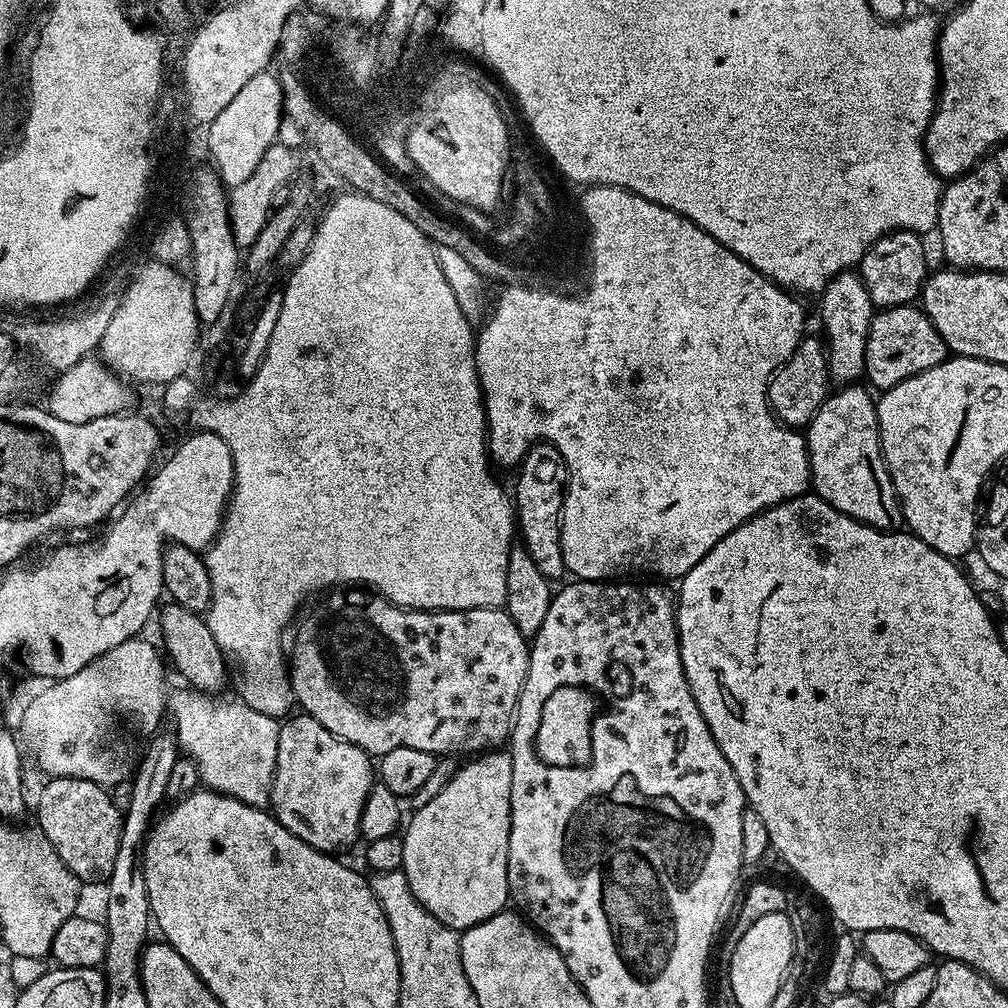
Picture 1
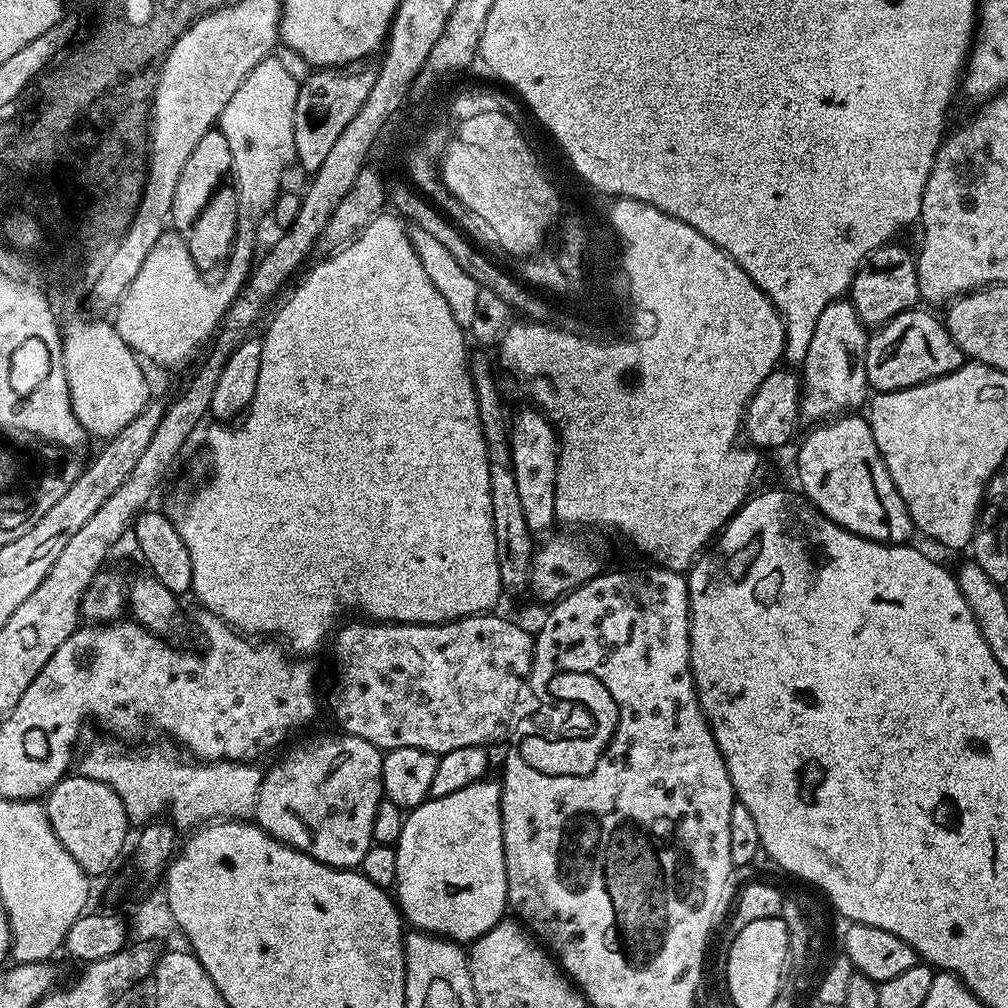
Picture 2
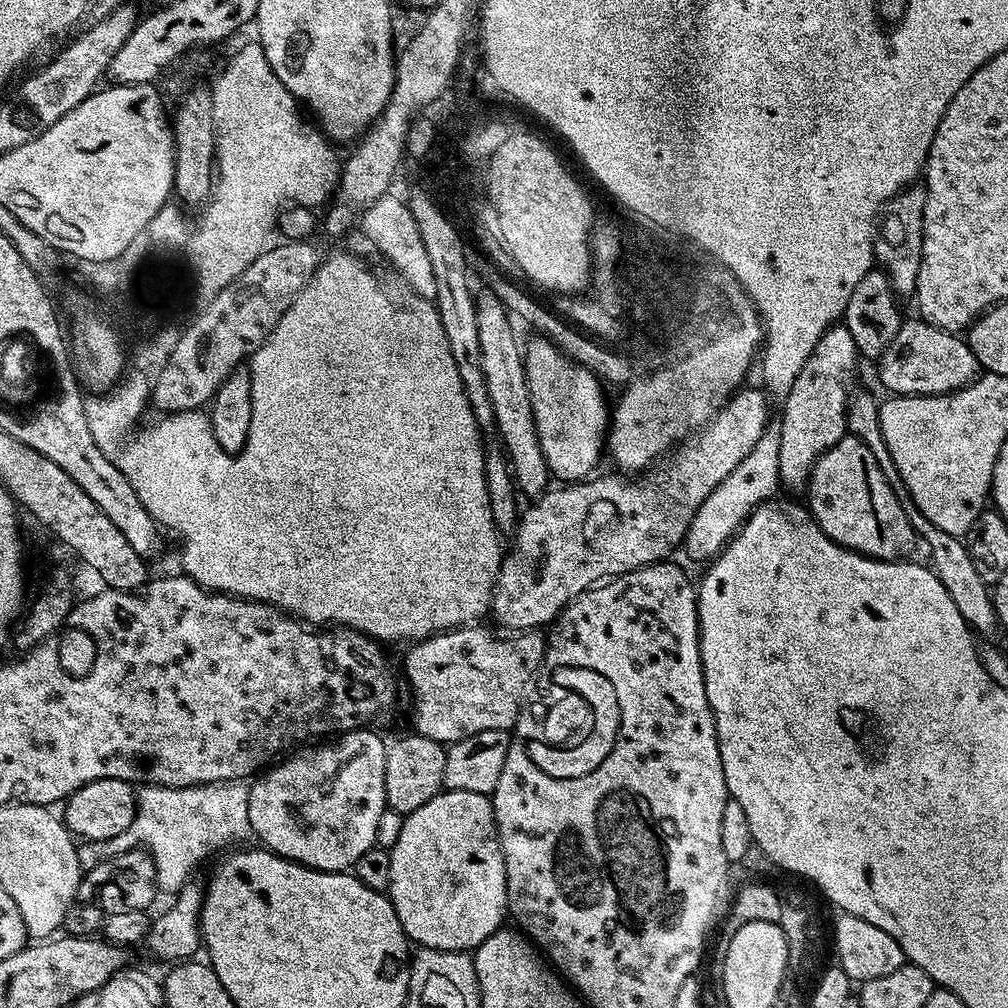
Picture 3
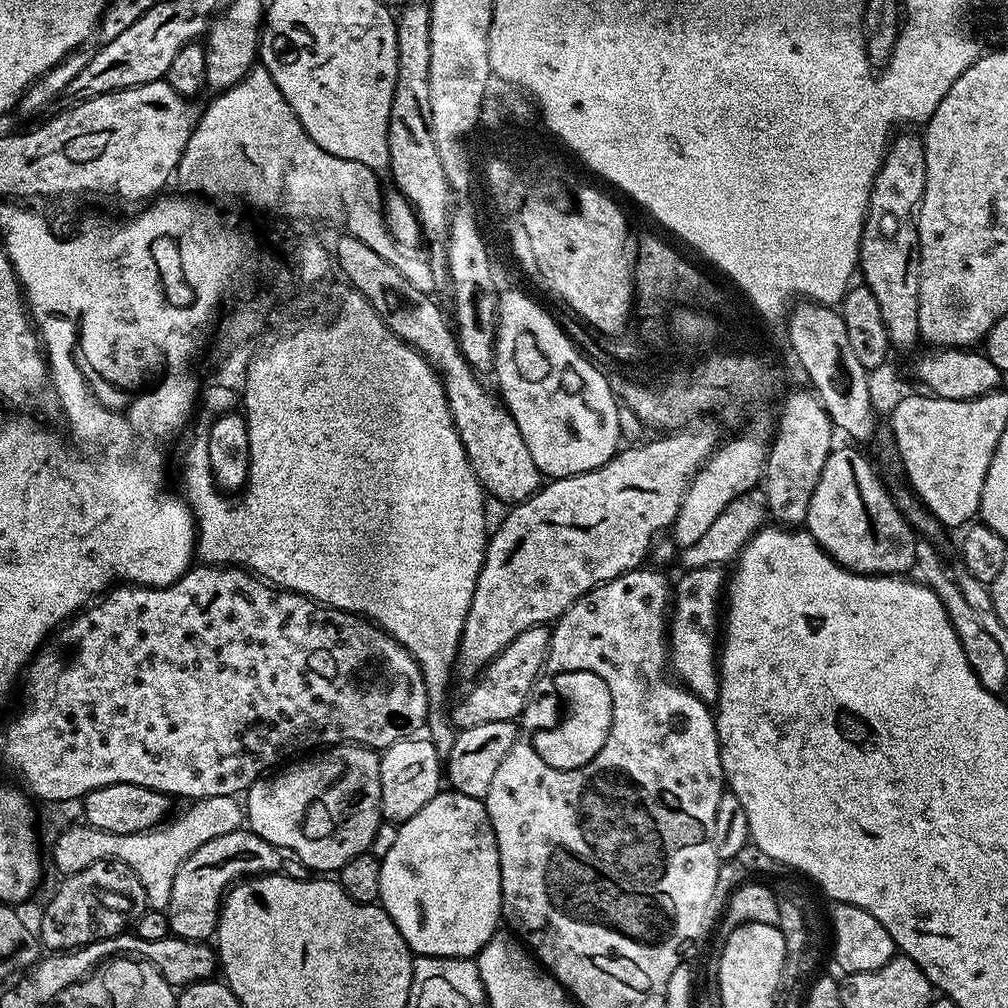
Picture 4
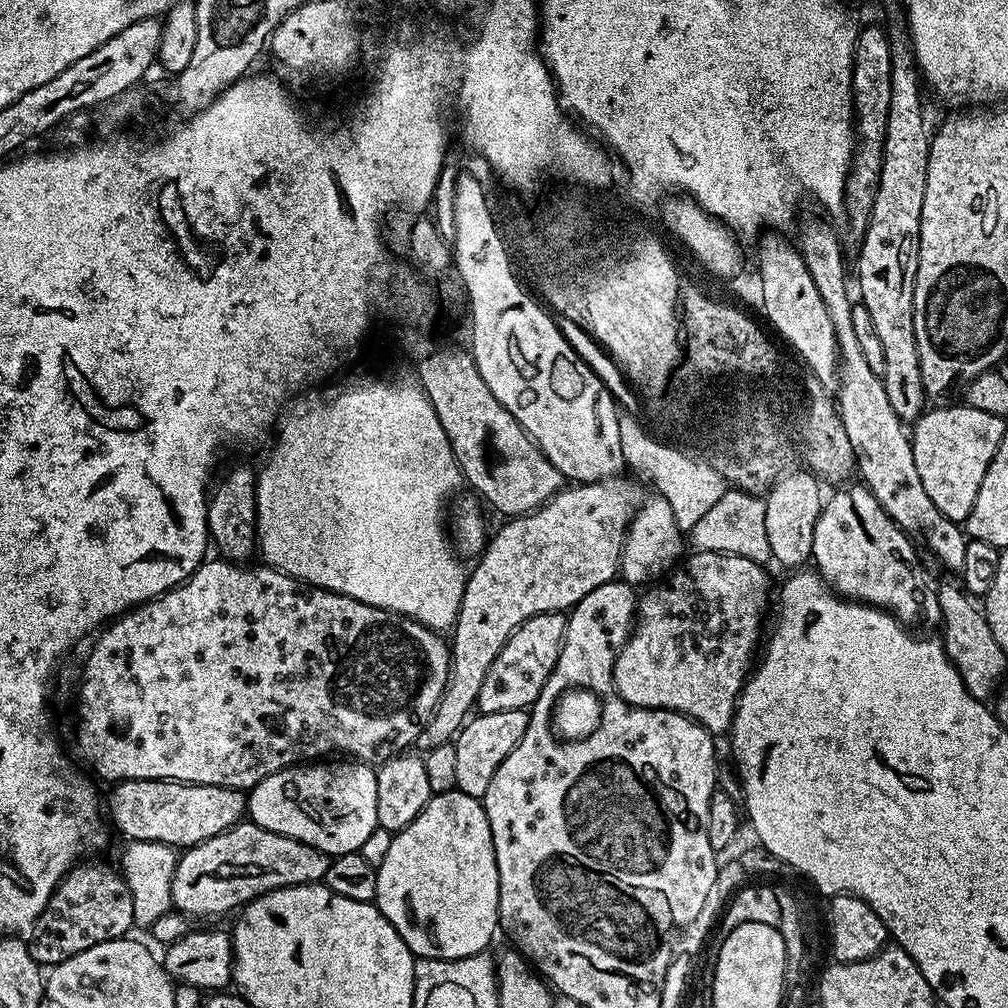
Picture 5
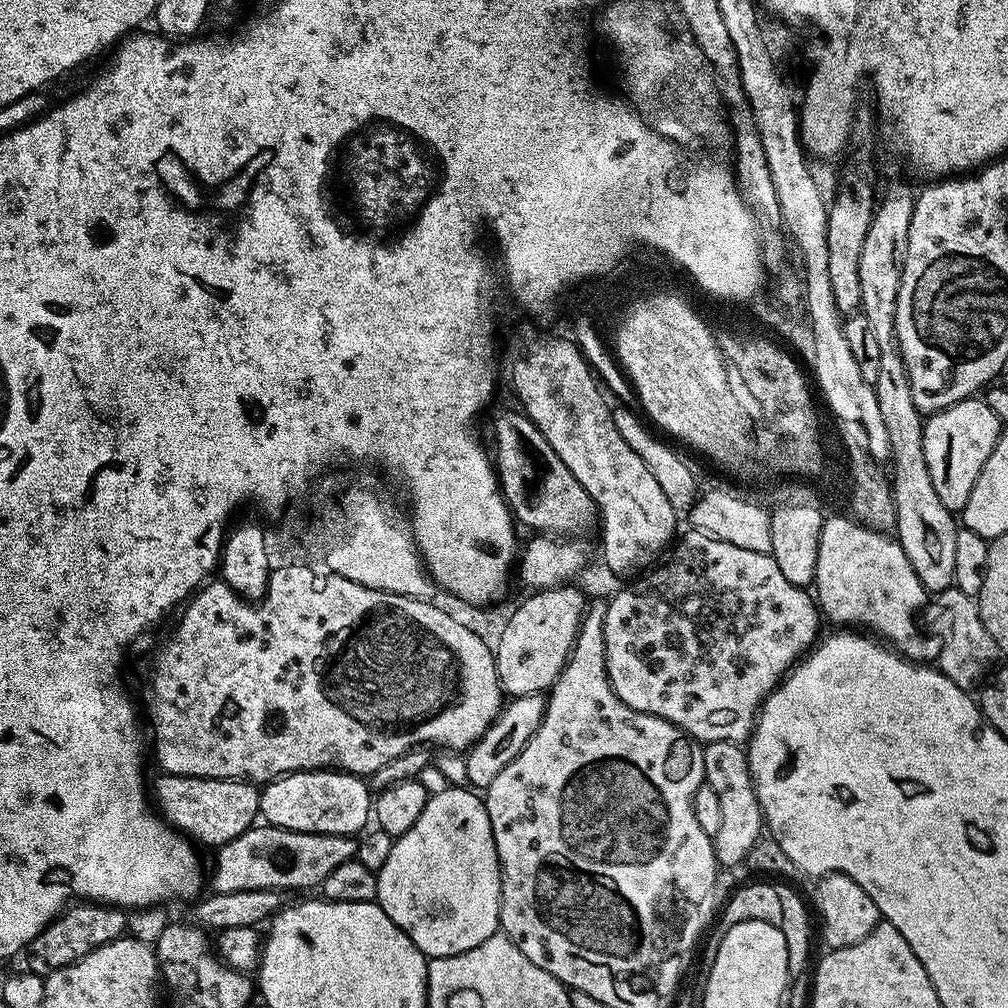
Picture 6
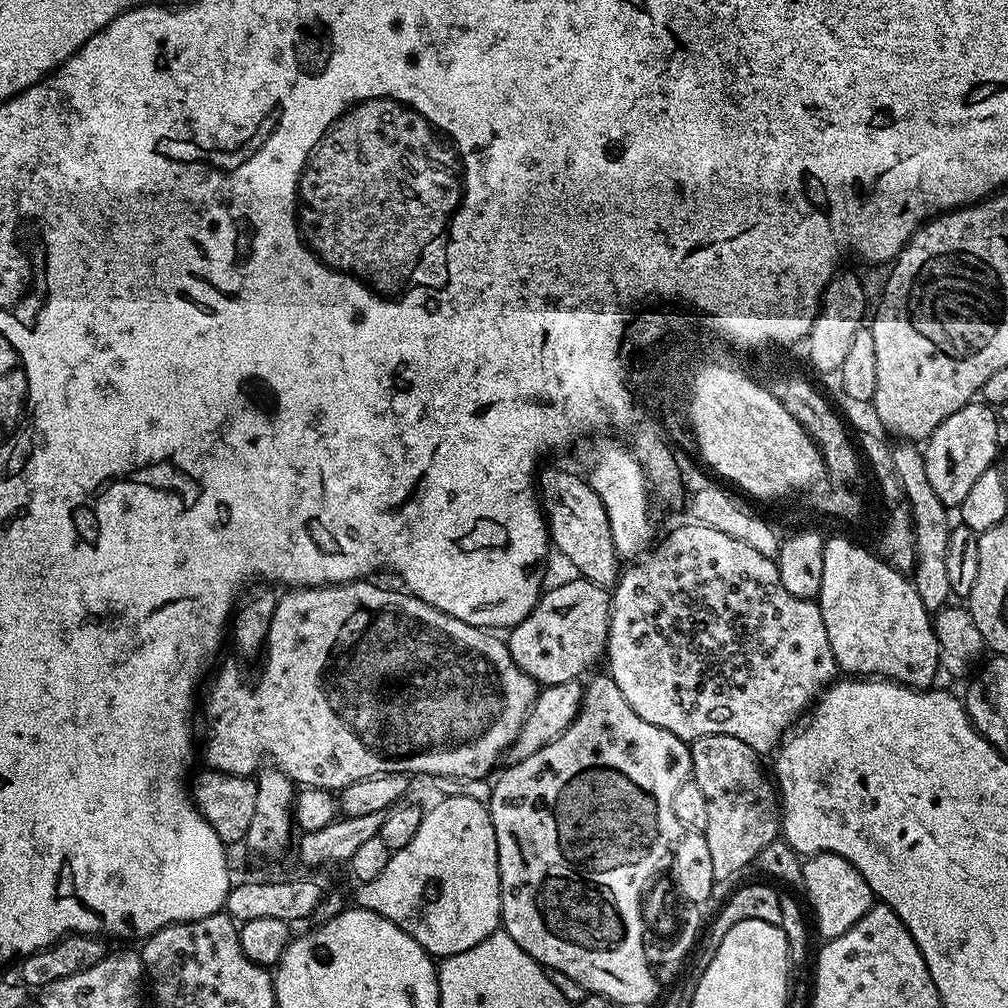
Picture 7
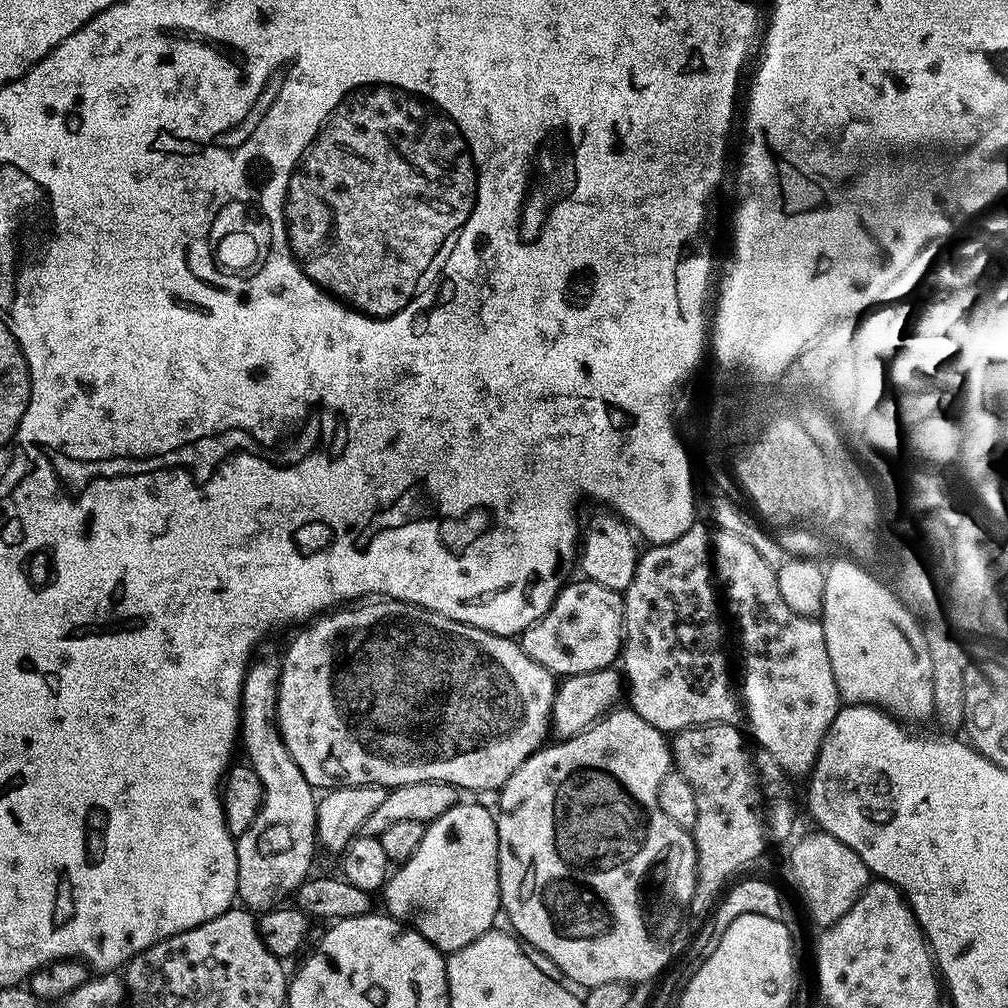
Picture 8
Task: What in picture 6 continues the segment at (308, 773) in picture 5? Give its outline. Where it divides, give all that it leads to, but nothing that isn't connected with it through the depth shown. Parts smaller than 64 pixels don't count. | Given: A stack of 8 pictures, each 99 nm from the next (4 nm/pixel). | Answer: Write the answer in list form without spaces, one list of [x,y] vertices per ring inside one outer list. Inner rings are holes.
[[[339,770],[281,774],[267,781],[260,794],[260,816],[268,819],[265,821],[271,827],[314,834],[355,837],[369,827],[373,808],[374,796],[369,785],[361,777]]]

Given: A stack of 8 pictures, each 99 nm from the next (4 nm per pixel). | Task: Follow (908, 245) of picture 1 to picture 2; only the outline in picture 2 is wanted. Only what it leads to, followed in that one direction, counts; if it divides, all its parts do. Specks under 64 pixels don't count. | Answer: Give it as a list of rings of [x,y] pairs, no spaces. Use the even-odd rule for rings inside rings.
[[[886,243],[869,254],[852,279],[850,301],[868,330],[882,327],[898,314],[909,312],[921,303],[916,256],[896,243]]]

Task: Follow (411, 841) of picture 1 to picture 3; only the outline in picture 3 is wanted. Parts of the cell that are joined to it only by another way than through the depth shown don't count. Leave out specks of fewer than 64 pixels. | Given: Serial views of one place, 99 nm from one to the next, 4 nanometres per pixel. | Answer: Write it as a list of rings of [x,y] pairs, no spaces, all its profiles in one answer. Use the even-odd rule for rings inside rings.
[[[441,791],[440,795],[430,798],[426,806],[404,816],[402,834],[398,834],[398,842],[390,851],[390,886],[386,895],[398,914],[402,930],[413,945],[447,952],[468,952],[490,938],[490,934],[505,923],[508,891],[504,855],[500,849],[500,835],[496,833],[492,801],[488,796]]]

